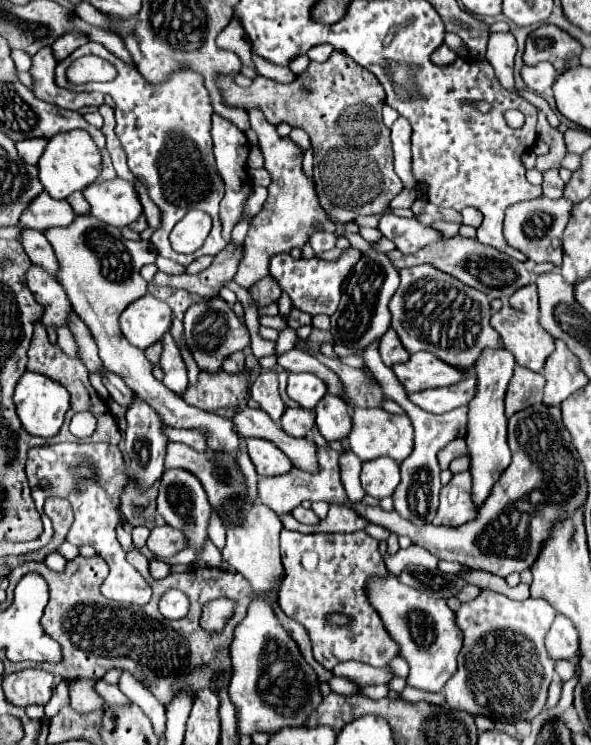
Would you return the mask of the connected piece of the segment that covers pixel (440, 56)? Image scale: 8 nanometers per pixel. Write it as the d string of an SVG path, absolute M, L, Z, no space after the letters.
M447 45L437 47L437 49L433 51L433 55L431 55L431 61L433 61L435 65L439 65L439 67L443 67L443 65L451 65L457 58L458 55L455 55Z

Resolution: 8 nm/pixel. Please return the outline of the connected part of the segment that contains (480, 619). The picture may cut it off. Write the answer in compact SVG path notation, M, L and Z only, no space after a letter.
M481 589L473 601L461 603L455 623L463 631L463 647L457 657L457 673L443 689L447 705L471 715L485 715L497 723L539 715L553 681L555 661L547 655L543 641L555 615L557 611L545 599L538 599L538 603L531 598L511 601L491 589Z

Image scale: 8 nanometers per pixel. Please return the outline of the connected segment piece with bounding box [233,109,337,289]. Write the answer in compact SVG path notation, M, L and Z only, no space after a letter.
M249 109L251 129L259 135L259 145L265 155L265 169L271 173L271 185L269 185L269 197L263 205L263 209L251 219L249 233L245 237L243 247L243 259L239 263L235 283L243 289L253 287L259 279L267 277L269 273L269 259L277 253L289 253L293 247L303 247L305 241L309 241L315 223L323 227L323 231L333 233L337 227L335 223L327 221L325 211L321 209L315 193L315 185L305 177L301 169L301 151L289 137L279 137L275 127L263 117L259 109Z

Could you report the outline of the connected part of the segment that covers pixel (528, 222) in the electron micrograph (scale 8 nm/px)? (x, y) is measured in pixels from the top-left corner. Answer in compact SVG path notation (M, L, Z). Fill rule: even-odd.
M537 197L533 201L521 201L515 203L507 209L505 215L505 239L519 249L521 253L527 255L527 259L535 263L553 263L561 267L561 233L569 221L569 209L571 201L561 197L561 199L549 199L549 197Z

